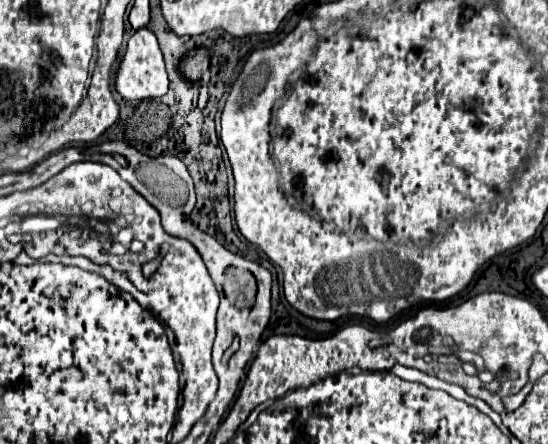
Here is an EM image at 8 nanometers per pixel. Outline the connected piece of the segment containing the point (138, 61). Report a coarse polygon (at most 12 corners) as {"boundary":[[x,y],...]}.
{"boundary":[[142,28],[126,44],[116,90],[160,98],[168,74],[158,40]]}

